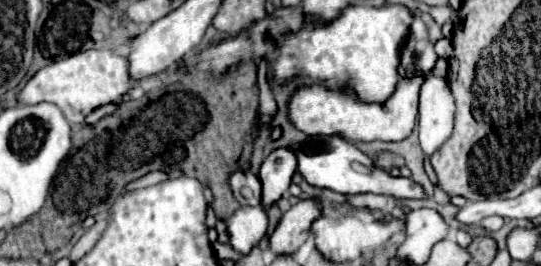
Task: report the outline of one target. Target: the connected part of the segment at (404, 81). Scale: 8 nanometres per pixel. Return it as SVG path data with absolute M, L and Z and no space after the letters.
M409 37L401 53L401 65L399 65L401 81L397 85L397 91L385 103L363 103L353 93L329 91L323 85L299 87L289 101L291 123L307 135L339 135L353 143L375 141L375 139L401 141L409 137L417 119L417 107L419 107L417 97L419 97L419 87L423 83L423 77L411 77L411 79L407 77L407 67L413 63L413 57L415 57L415 41L413 37Z

